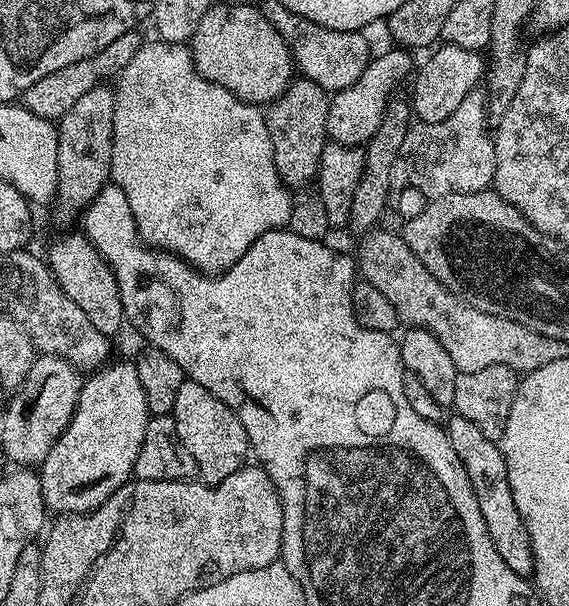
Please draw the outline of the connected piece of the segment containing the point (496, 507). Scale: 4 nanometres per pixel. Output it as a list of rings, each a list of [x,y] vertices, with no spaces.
[[[452,414],[446,420],[445,430],[453,445],[453,453],[457,453],[461,465],[465,465],[481,517],[485,517],[485,529],[489,529],[489,537],[497,553],[501,553],[501,561],[505,561],[513,573],[530,576],[535,569],[535,558],[529,541],[529,529],[525,529],[525,521],[521,513],[517,513],[517,505],[513,502],[513,489],[509,489],[509,473],[502,446],[496,440],[485,437],[485,433],[481,433],[473,421],[465,421],[465,417],[460,415]]]

